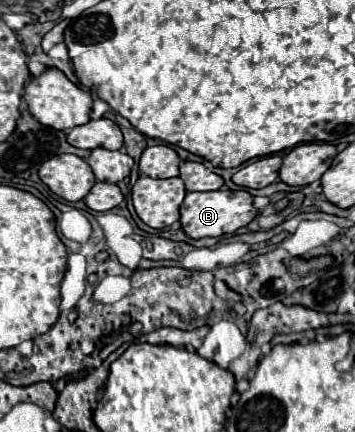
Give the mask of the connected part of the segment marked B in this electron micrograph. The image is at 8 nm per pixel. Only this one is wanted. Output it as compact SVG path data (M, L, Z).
M218 189L218 191L204 191L204 193L186 193L186 199L182 203L180 209L180 223L182 229L188 237L192 239L200 239L200 237L222 237L222 235L230 235L236 229L248 225L254 217L258 215L258 211L252 205L252 195L244 189L238 191L230 191L230 189Z

